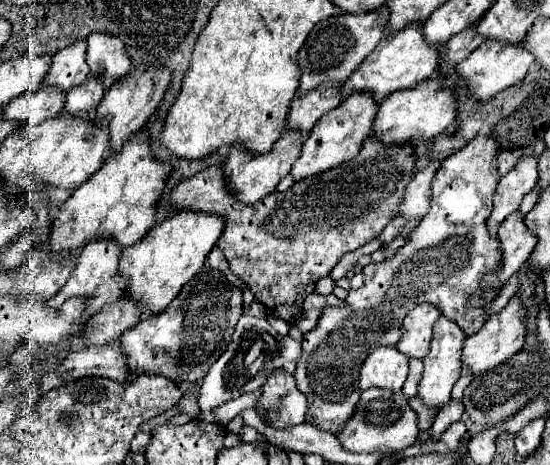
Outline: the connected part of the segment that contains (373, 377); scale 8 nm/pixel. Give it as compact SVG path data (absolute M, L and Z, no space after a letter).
M379 347L363 363L359 387L361 391L367 391L371 387L401 391L407 375L409 357L399 353L399 349L395 347Z

